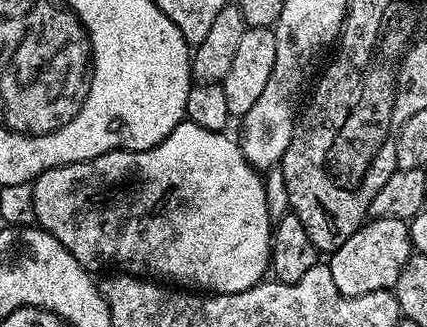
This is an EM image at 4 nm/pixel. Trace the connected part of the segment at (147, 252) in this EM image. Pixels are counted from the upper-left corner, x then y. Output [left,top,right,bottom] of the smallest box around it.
[32,126,272,294]

